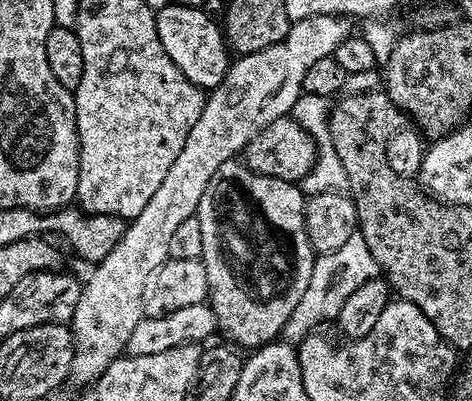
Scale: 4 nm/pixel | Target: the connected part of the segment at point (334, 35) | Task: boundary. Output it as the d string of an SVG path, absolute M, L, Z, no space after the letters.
M342 16L296 20L284 40L265 50L239 56L236 64L234 61L228 67L223 81L210 89L201 118L197 118L193 130L189 130L189 138L185 138L185 146L181 146L181 154L177 154L173 166L169 166L169 174L165 174L145 210L128 223L121 242L100 264L90 269L91 277L82 281L81 302L77 302L77 310L69 322L75 343L70 383L94 384L113 361L126 353L129 337L137 322L144 318L143 304L145 308L153 277L170 257L169 242L173 242L173 233L185 218L198 213L201 194L205 194L209 178L221 170L225 161L236 159L269 122L294 109L299 97L304 95L305 70L321 58L333 56L337 46L352 35L351 24L350 19Z

